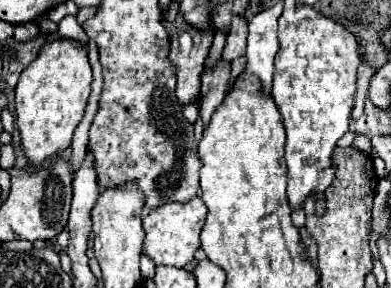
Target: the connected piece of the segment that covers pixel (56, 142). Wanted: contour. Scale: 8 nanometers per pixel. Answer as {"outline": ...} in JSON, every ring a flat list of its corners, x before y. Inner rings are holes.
{"outline":[[52,39,40,49,38,59,22,71,16,85,16,125,20,129,24,153,32,165,40,165,72,143,72,133,84,115,90,83,88,47,86,43,68,39]]}

